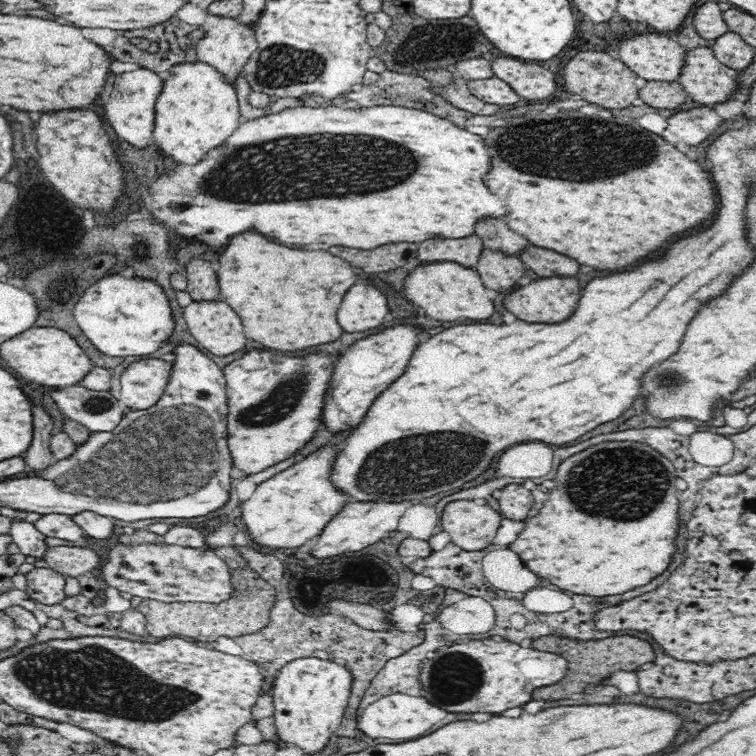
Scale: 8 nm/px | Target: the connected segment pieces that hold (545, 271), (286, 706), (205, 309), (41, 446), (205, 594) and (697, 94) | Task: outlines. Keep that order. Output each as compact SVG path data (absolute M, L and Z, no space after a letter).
M528 245L519 257L524 264L528 264L539 279L554 276L576 276L580 264L566 258L564 254L556 254L546 247Z
M311 657L288 662L277 673L272 682L276 732L286 744L294 743L306 754L317 753L340 726L352 690L352 672L332 659Z
M220 298L211 301L193 300L183 308L187 330L205 352L220 356L243 352L246 336L238 314Z
M34 404L32 410L34 410L34 440L32 440L30 448L26 450L26 470L35 475L49 468L57 460L50 451L52 420L40 404Z
M116 544L108 551L108 561L102 566L101 577L108 586L118 591L128 592L128 596L137 595L140 598L150 598L162 602L203 602L219 603L228 600L234 587L231 581L231 569L212 548L184 547L172 544Z
M699 46L686 50L678 81L694 102L714 106L730 100L739 73L718 61L711 47Z

